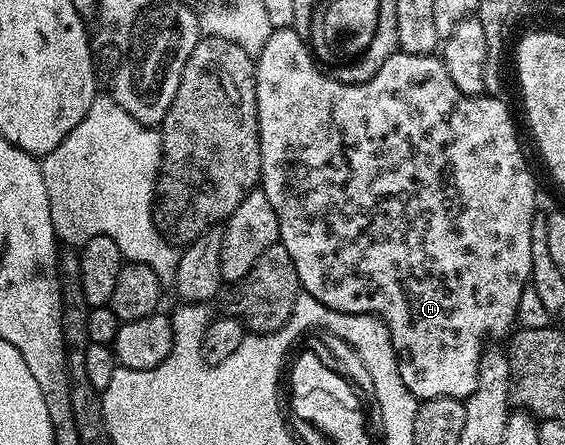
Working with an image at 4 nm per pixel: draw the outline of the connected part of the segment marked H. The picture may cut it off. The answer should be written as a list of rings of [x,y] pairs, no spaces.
[[[295,28],[273,29],[259,56],[255,58],[256,106],[258,107],[258,123],[260,124],[259,188],[264,190],[266,199],[270,199],[270,207],[274,207],[274,215],[278,215],[279,244],[284,245],[286,251],[290,251],[290,259],[294,259],[294,271],[298,271],[301,290],[309,293],[314,299],[318,299],[318,303],[322,303],[334,311],[370,313],[374,317],[383,319],[388,328],[388,338],[392,340],[392,346],[396,352],[396,362],[398,363],[398,371],[402,375],[402,383],[406,383],[406,387],[416,397],[417,402],[438,399],[439,397],[453,397],[459,401],[464,401],[474,391],[474,387],[478,387],[478,363],[486,348],[484,340],[487,337],[505,336],[504,338],[507,338],[513,332],[514,326],[517,324],[516,308],[518,307],[518,299],[522,299],[522,291],[529,288],[532,276],[532,256],[528,250],[528,243],[530,240],[530,223],[538,216],[538,209],[536,209],[536,181],[532,178],[531,171],[528,170],[528,161],[524,158],[523,151],[520,150],[520,141],[516,138],[516,125],[512,122],[512,113],[499,101],[501,99],[499,96],[481,95],[471,97],[462,91],[458,91],[458,83],[453,83],[450,74],[446,72],[443,60],[436,55],[410,55],[409,53],[397,51],[390,55],[390,59],[386,59],[386,63],[382,63],[382,67],[378,67],[378,71],[374,76],[366,79],[366,83],[347,85],[334,80],[331,75],[324,74],[323,77],[320,74],[322,72],[321,66],[314,60],[310,49],[308,53],[308,49],[304,45],[307,45],[305,38],[300,37]]]

